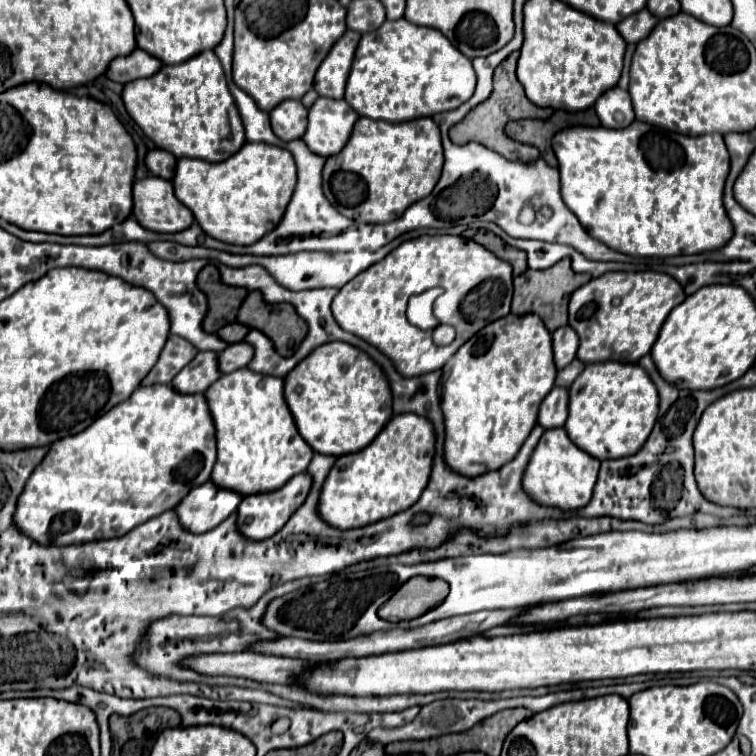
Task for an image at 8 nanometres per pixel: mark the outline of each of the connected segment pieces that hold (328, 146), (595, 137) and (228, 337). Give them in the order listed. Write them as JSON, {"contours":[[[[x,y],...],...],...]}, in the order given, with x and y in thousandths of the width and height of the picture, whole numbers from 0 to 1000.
{"contours":[[[[422,128],[409,144],[409,168],[401,179],[406,194],[427,208],[438,208],[459,189],[475,152],[456,131]]],[[[843,157],[824,171],[763,165],[734,179],[731,200],[739,213],[747,271],[782,313],[813,332],[851,340],[917,337],[956,327],[970,311],[970,298],[956,274],[964,202],[954,176],[911,181]]],[[[306,427],[306,430],[298,430],[295,435],[290,435],[287,443],[290,443],[295,451],[300,451],[300,454],[316,454],[316,451],[324,448],[327,440],[329,440],[327,430],[321,430],[321,427]]]]}

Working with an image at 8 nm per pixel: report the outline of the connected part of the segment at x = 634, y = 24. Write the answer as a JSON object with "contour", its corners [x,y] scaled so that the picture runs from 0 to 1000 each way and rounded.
{"contour":[[[848,12],[845,17],[837,17],[835,22],[827,22],[824,28],[819,28],[819,33],[813,36],[819,38],[821,49],[829,57],[845,57],[851,49],[861,44],[866,30],[869,30],[869,22],[864,22],[856,12]]]}

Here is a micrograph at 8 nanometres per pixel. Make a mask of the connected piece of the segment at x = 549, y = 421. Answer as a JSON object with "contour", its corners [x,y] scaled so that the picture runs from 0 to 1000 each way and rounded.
{"contour":[[[731,512],[729,520],[718,528],[710,560],[721,567],[745,565],[750,557],[750,536],[753,536],[753,515],[750,512]]]}

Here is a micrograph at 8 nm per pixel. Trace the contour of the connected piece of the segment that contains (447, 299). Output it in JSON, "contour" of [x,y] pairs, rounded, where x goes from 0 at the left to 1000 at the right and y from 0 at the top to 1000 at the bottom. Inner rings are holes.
{"contour":[[[557,311],[530,321],[507,345],[491,351],[491,356],[483,356],[470,366],[470,372],[462,372],[448,382],[438,409],[443,425],[456,438],[507,464],[530,496],[549,499],[583,488],[636,433],[668,419],[673,414],[676,390],[676,351],[655,340],[639,324],[610,311]],[[570,380],[589,382],[589,388],[575,398],[575,417],[604,440],[594,456],[575,456],[570,438],[546,433],[536,419],[541,393]]]}

